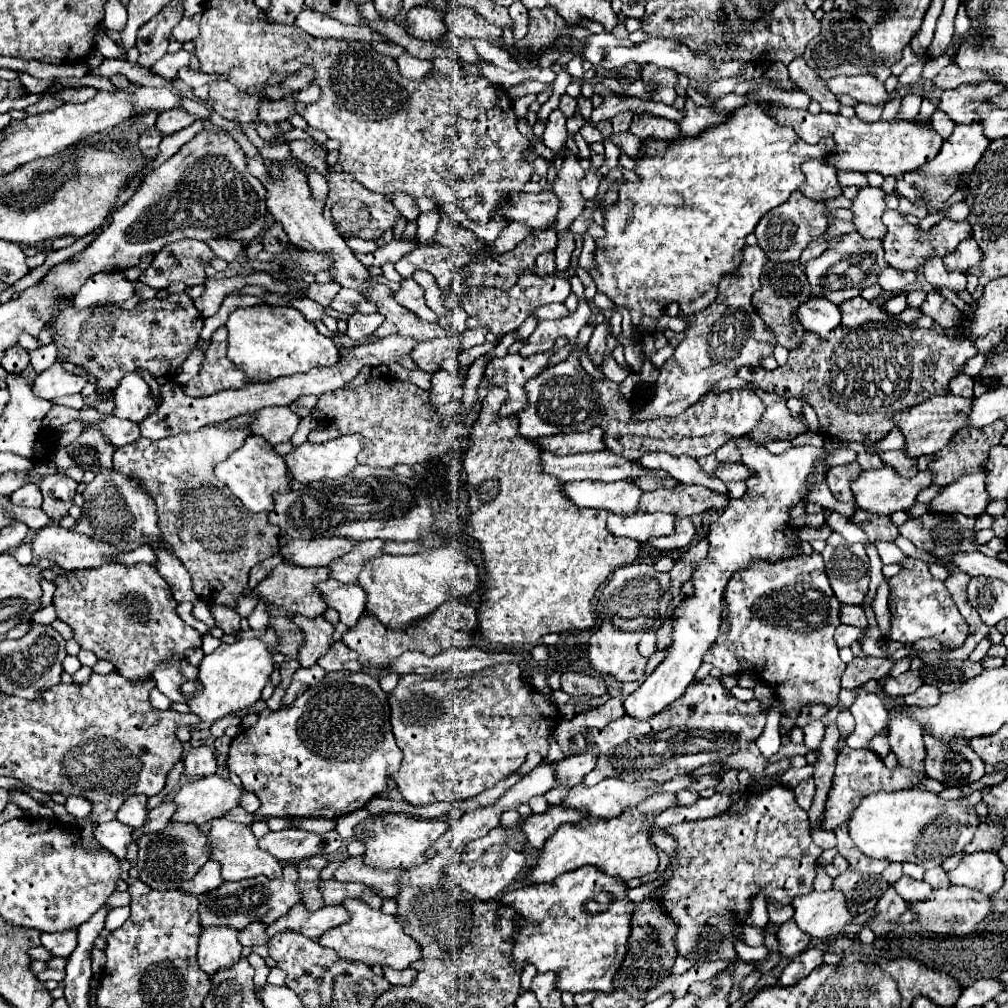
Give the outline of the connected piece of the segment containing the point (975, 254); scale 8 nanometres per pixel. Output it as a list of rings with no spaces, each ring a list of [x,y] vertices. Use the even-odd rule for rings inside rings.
[[[971,239],[971,241],[963,241],[963,245],[959,245],[959,249],[955,249],[955,253],[945,257],[945,269],[965,273],[973,265],[979,265],[981,261],[983,261],[983,253],[981,253],[979,245],[975,243],[975,239]]]

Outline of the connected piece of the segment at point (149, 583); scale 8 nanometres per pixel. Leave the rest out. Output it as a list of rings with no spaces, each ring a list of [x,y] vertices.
[[[103,565],[103,569],[81,569],[79,573],[63,571],[55,585],[57,591],[53,605],[57,607],[59,619],[73,629],[75,641],[83,649],[93,651],[99,659],[111,661],[117,673],[121,673],[129,681],[145,681],[153,675],[159,663],[169,663],[177,655],[185,657],[189,649],[201,647],[201,633],[183,623],[183,619],[177,615],[177,603],[171,597],[171,587],[153,565]]]

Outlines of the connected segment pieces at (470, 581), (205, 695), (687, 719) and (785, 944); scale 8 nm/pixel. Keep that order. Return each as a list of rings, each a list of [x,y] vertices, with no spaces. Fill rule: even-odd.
[[[439,547],[431,549],[431,553],[417,553],[405,557],[375,557],[375,561],[369,561],[363,573],[359,573],[359,585],[369,595],[367,613],[375,615],[383,625],[391,629],[403,631],[415,621],[437,611],[439,605],[449,599],[477,607],[481,577],[477,567],[467,557],[451,551],[449,547]]]
[[[261,637],[239,639],[233,645],[221,643],[211,655],[205,655],[201,665],[199,665],[197,677],[203,683],[203,691],[201,691],[199,697],[195,697],[189,703],[191,713],[199,715],[201,721],[215,723],[217,719],[221,719],[229,713],[237,713],[241,709],[251,707],[259,699],[263,687],[269,681],[275,653],[277,651],[269,649],[267,643],[263,643]]]
[[[709,675],[703,681],[691,683],[683,697],[645,721],[623,715],[601,731],[591,729],[587,741],[595,741],[599,747],[599,761],[597,769],[583,777],[581,785],[595,785],[605,777],[623,777],[625,781],[671,781],[677,775],[689,775],[703,765],[723,761],[731,753],[747,749],[763,733],[767,717],[769,709],[763,709],[761,701],[739,701],[719,679]]]
[[[789,919],[787,923],[781,925],[781,929],[777,933],[777,939],[781,943],[781,953],[785,957],[793,957],[793,955],[799,955],[803,949],[807,949],[807,945],[811,941],[811,935],[803,933],[795,925],[795,919]]]

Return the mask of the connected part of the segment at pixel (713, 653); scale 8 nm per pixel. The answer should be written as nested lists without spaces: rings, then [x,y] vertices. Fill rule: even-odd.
[[[819,553],[799,555],[779,565],[761,561],[751,569],[743,569],[727,585],[727,605],[729,629],[707,651],[705,663],[721,669],[723,675],[739,675],[743,673],[739,661],[745,659],[751,663],[755,677],[763,679],[771,673],[769,683],[775,687],[783,707],[803,707],[807,703],[837,705],[845,663],[839,657],[833,633],[841,625],[841,603],[831,593]]]

